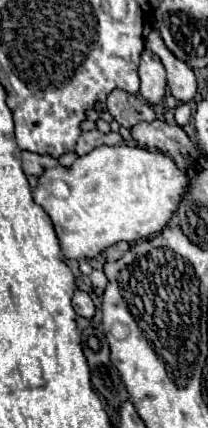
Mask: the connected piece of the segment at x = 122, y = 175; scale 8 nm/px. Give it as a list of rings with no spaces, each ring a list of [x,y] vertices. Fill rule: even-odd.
[[[104,145],[78,157],[70,167],[46,169],[38,177],[32,199],[48,213],[64,257],[92,259],[118,241],[134,243],[160,233],[176,211],[186,187],[188,177],[174,167],[168,155],[128,145]],[[56,181],[68,187],[68,195],[54,191]]]

